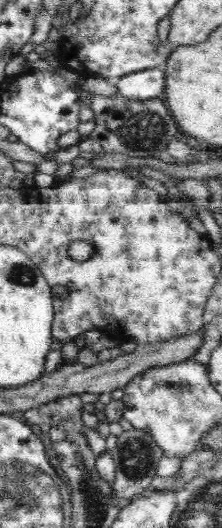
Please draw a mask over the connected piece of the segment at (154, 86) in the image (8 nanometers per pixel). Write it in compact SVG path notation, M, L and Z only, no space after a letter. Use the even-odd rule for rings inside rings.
M151 67L119 77L115 83L119 94L136 101L158 99L165 88L162 67Z

